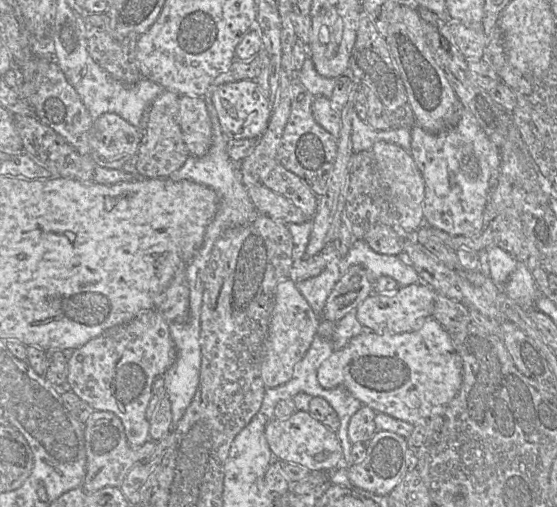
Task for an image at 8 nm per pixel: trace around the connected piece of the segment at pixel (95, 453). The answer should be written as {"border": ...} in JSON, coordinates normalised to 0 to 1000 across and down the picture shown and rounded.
{"border":[[[169,811],[151,838],[156,915],[151,949],[140,961],[151,968],[171,968],[190,959],[215,961],[235,923],[271,897],[285,872],[268,868],[250,882],[235,880],[217,828],[196,811]]]}

